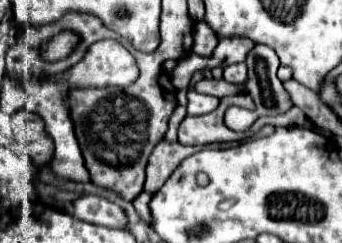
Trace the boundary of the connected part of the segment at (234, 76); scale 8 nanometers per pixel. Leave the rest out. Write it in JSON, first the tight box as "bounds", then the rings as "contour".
{"bounds":[223,63,247,83],"contour":[[[237,63],[237,65],[229,65],[223,69],[223,79],[227,83],[245,83],[247,81],[247,65],[245,63]]]}

